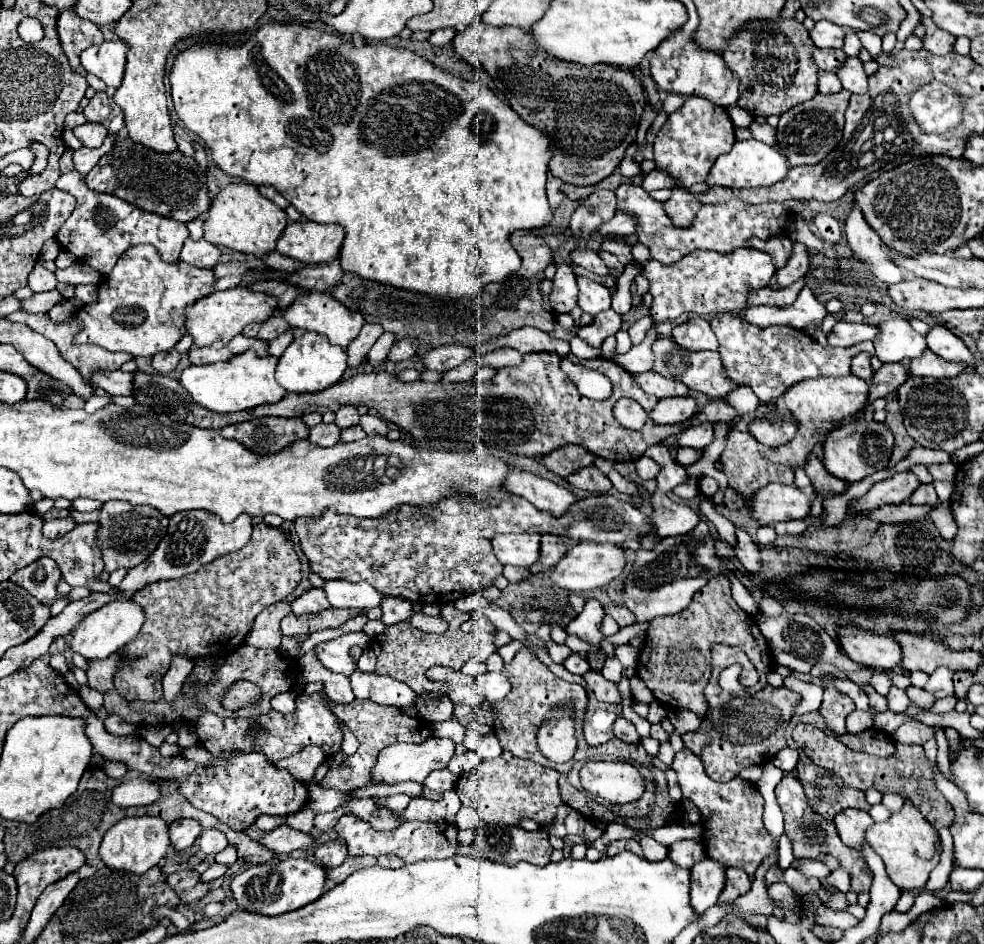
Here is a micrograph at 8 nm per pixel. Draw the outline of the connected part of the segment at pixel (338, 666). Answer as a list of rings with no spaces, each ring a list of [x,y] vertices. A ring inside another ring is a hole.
[[[348,633],[348,635],[336,637],[332,641],[320,643],[316,647],[316,653],[318,653],[318,659],[322,661],[322,665],[328,667],[332,673],[342,673],[342,675],[350,677],[358,669],[358,665],[350,657],[348,651],[350,651],[352,645],[364,647],[366,641],[368,639],[364,637],[364,633]]]

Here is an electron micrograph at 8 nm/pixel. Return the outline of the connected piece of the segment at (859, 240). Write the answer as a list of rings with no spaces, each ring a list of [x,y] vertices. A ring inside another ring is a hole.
[[[860,209],[850,211],[850,215],[846,219],[844,233],[850,243],[850,249],[854,251],[854,257],[858,261],[866,263],[878,281],[882,281],[886,285],[902,281],[900,267],[896,267],[892,263],[892,259],[888,257],[888,253],[884,253],[878,233],[866,223]]]

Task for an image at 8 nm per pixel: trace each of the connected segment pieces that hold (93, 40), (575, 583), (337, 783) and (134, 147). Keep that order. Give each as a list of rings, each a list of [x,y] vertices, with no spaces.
[[[70,9],[62,11],[58,17],[58,35],[72,69],[80,75],[86,75],[84,67],[80,65],[80,53],[88,49],[88,45],[100,45],[100,41],[104,39],[100,29],[92,21],[76,17],[76,13],[72,13]]]
[[[580,541],[574,545],[566,557],[562,557],[552,573],[554,585],[572,591],[572,593],[582,593],[582,591],[592,591],[608,585],[612,579],[616,579],[626,565],[626,555],[620,545],[612,543],[590,543],[590,541]]]
[[[354,699],[352,703],[346,703],[346,705],[334,703],[332,711],[340,721],[344,721],[352,729],[352,733],[360,741],[360,747],[352,757],[348,757],[344,763],[340,763],[338,767],[334,767],[326,773],[326,777],[322,779],[320,785],[328,787],[328,789],[354,791],[354,789],[360,789],[366,785],[374,785],[374,781],[370,779],[370,773],[372,773],[372,767],[376,765],[376,757],[380,755],[380,751],[384,747],[398,743],[398,741],[402,741],[402,743],[424,743],[432,735],[430,725],[422,717],[408,717],[400,709],[376,705],[376,703],[364,701],[364,699]]]
[[[128,137],[116,141],[114,149],[98,161],[98,165],[86,175],[86,185],[94,191],[126,199],[144,211],[172,217],[182,223],[204,215],[212,205],[206,187],[206,171],[200,169],[194,157],[186,157],[180,151],[156,153]]]

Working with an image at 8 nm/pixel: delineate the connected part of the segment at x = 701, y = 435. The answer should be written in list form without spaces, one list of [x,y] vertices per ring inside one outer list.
[[[694,425],[682,431],[682,435],[678,437],[678,443],[682,447],[696,447],[696,449],[704,449],[708,443],[714,441],[714,429],[712,425]]]

